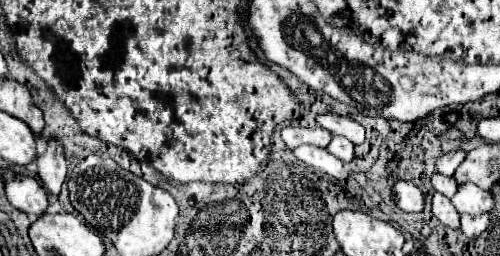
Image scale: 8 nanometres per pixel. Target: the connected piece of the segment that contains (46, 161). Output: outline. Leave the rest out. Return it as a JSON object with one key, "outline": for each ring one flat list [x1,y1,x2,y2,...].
{"outline":[[52,140,46,148,46,152,36,160,38,162,38,176,44,182,46,190,52,192,54,196,60,194,60,188,66,180,66,158,62,156,62,146]]}

